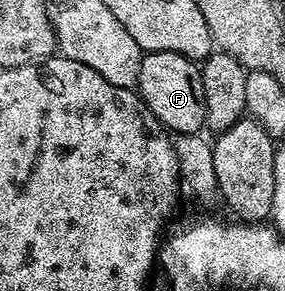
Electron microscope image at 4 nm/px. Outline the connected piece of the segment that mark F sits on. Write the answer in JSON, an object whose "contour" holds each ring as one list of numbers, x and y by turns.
{"contour":[[149,51,141,58,136,81,140,98,161,128,176,135,194,135,205,130,202,77,193,60,169,51]]}

